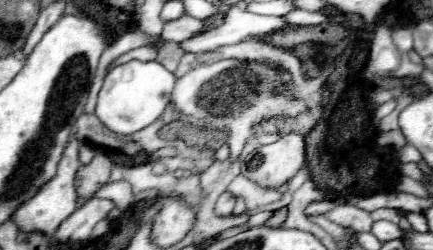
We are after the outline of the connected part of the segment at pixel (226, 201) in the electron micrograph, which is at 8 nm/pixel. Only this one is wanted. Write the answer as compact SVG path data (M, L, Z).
M222 193L220 199L216 201L214 213L216 213L218 217L228 217L228 215L232 213L232 209L234 209L234 203L236 203L236 199L234 199L230 193Z

